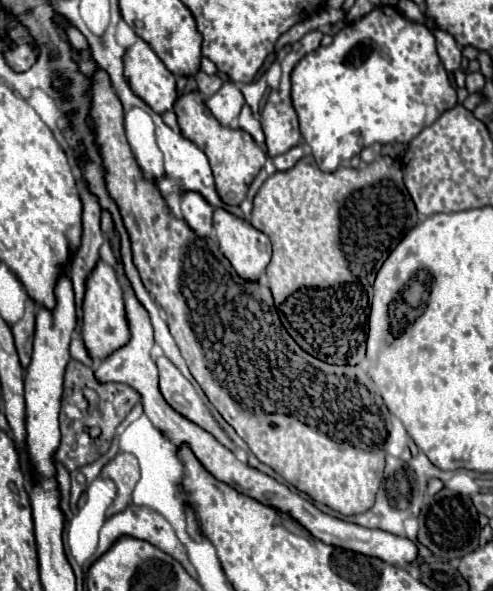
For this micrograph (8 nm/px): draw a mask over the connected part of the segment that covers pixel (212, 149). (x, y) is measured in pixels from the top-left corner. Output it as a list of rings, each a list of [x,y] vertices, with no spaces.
[[[198,90],[182,94],[174,104],[174,112],[178,116],[178,124],[180,124],[182,134],[188,140],[192,140],[208,156],[220,198],[226,204],[240,204],[246,198],[250,182],[254,180],[254,176],[260,172],[260,168],[266,162],[264,150],[254,142],[254,138],[248,132],[244,132],[240,128],[222,126],[212,116],[212,112],[208,112],[206,102],[202,100]]]

